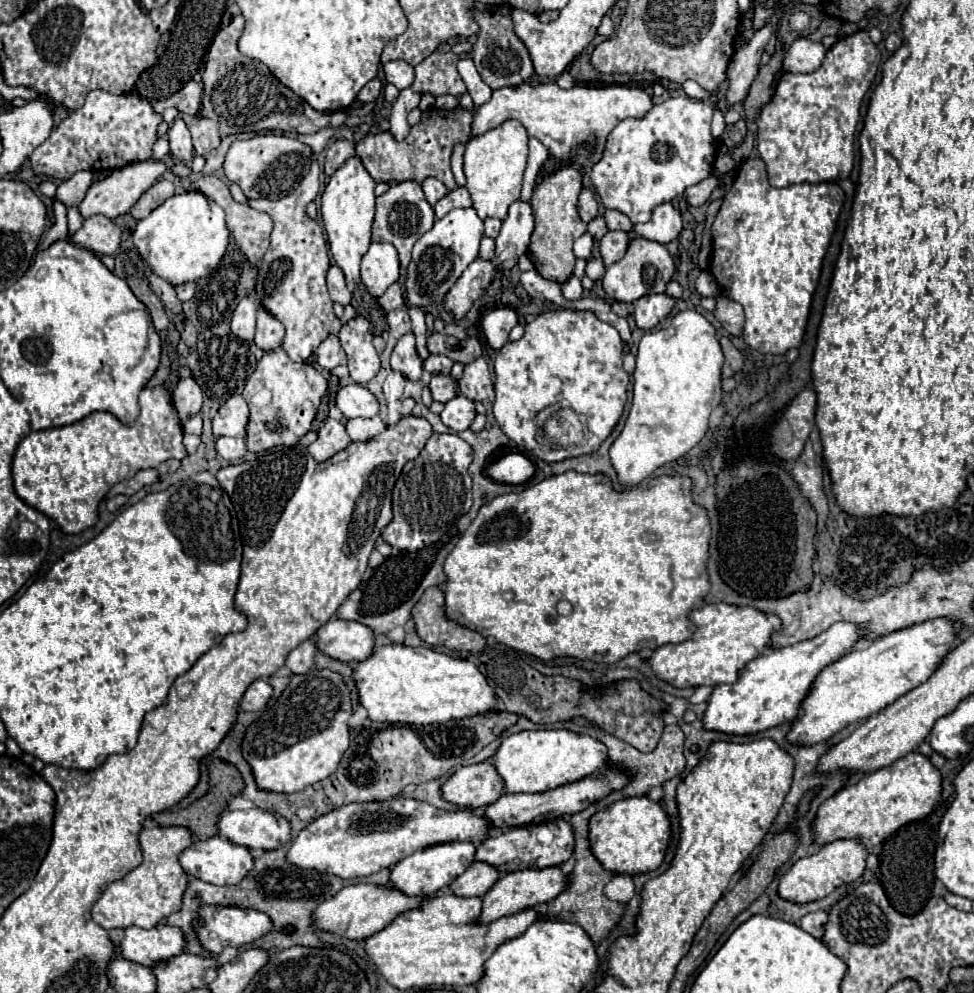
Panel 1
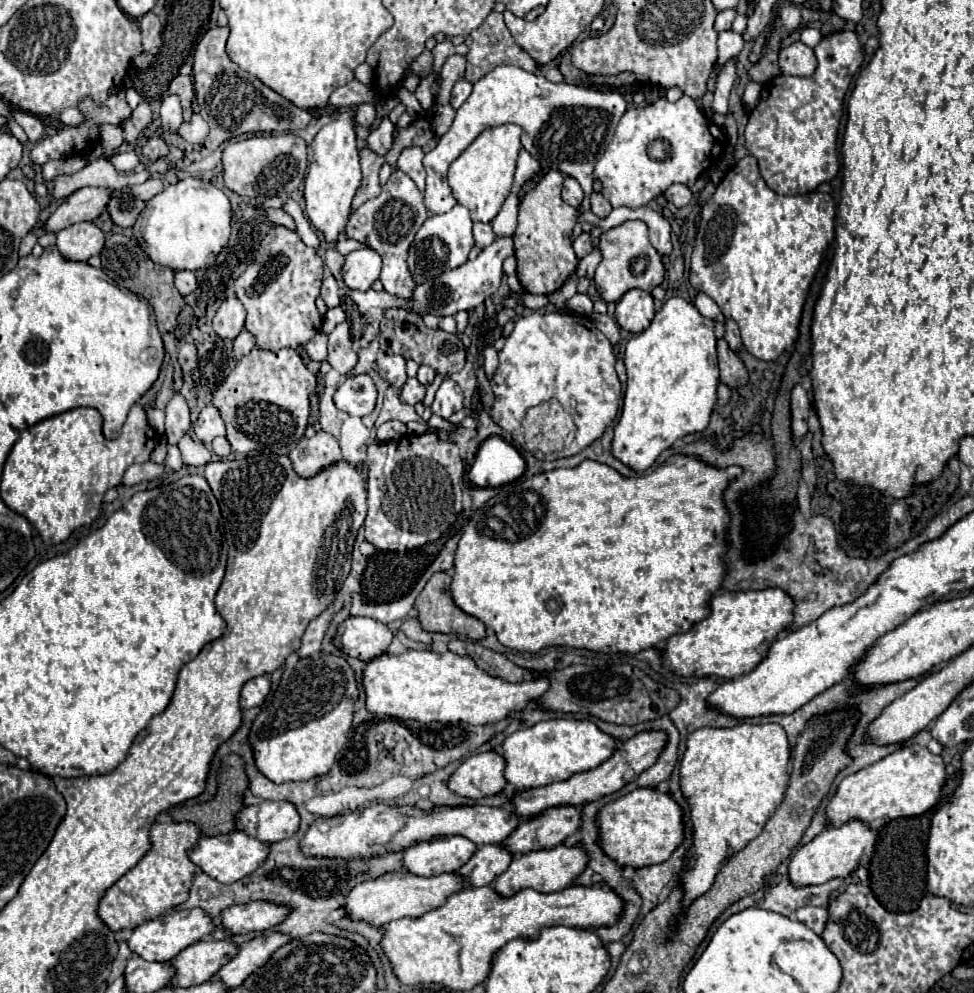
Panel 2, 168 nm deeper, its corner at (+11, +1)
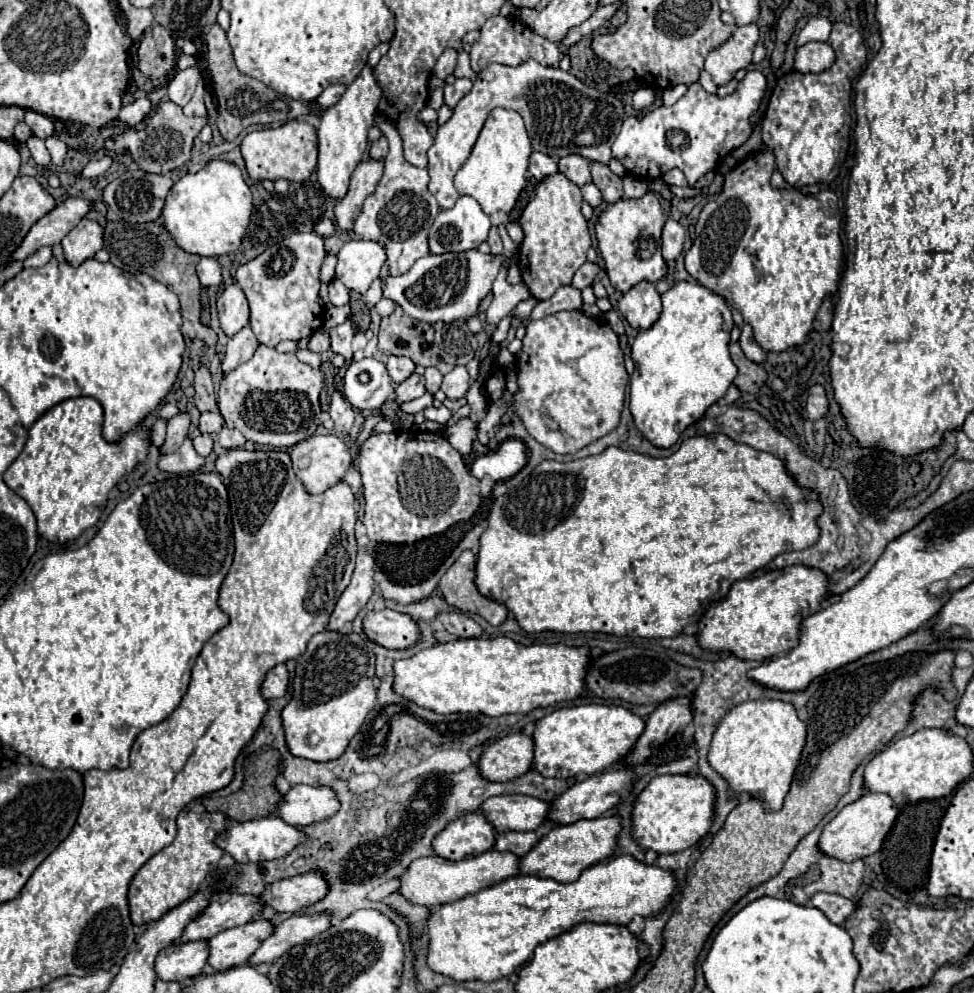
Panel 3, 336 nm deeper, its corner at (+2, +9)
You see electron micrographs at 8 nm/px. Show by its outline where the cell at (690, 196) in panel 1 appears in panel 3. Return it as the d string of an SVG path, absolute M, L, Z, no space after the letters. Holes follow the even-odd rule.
M669 170L667 174L663 174L663 180L671 186L687 186L687 180L685 180L685 174L681 170Z

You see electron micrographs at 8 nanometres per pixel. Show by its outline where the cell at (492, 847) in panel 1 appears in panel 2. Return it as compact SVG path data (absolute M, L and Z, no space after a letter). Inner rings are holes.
M554 806L534 818L522 820L520 826L502 842L510 852L532 852L554 848L572 836L582 824L582 810L576 806Z

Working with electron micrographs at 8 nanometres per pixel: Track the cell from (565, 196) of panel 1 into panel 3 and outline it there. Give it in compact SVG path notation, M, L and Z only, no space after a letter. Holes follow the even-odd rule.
M561 172L547 176L535 190L535 198L525 206L519 224L525 230L525 238L519 248L519 270L523 282L529 286L537 300L547 300L561 286L571 284L573 274L587 262L587 250L591 248L591 236L587 220L581 214L583 196L581 190L569 182Z

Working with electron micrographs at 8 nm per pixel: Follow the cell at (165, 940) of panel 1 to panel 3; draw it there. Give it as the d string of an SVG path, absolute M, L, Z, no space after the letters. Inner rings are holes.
M217 892L213 900L209 900L209 904L205 906L205 912L201 912L197 920L191 920L185 926L185 936L181 936L177 944L187 944L193 940L201 940L201 938L209 940L227 928L247 924L259 912L261 912L261 906L259 906L257 896Z

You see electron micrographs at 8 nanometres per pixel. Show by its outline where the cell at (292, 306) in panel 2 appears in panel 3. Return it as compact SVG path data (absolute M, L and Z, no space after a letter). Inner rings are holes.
M295 232L281 244L267 248L261 256L237 268L235 280L249 300L251 330L261 344L275 348L281 340L299 342L321 328L323 308L319 304L319 270L325 256L327 252L321 236L313 232Z

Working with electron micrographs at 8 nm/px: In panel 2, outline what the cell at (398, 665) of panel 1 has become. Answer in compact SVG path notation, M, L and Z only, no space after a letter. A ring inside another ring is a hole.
M406 650L400 656L384 654L368 662L364 670L364 688L366 688L366 706L372 714L392 716L398 720L418 720L418 722L466 722L466 724L496 724L504 720L510 712L524 710L530 702L540 700L550 686L546 674L532 676L524 682L506 682L502 678L490 676L480 670L470 656L458 656L454 652L432 652L432 650Z

